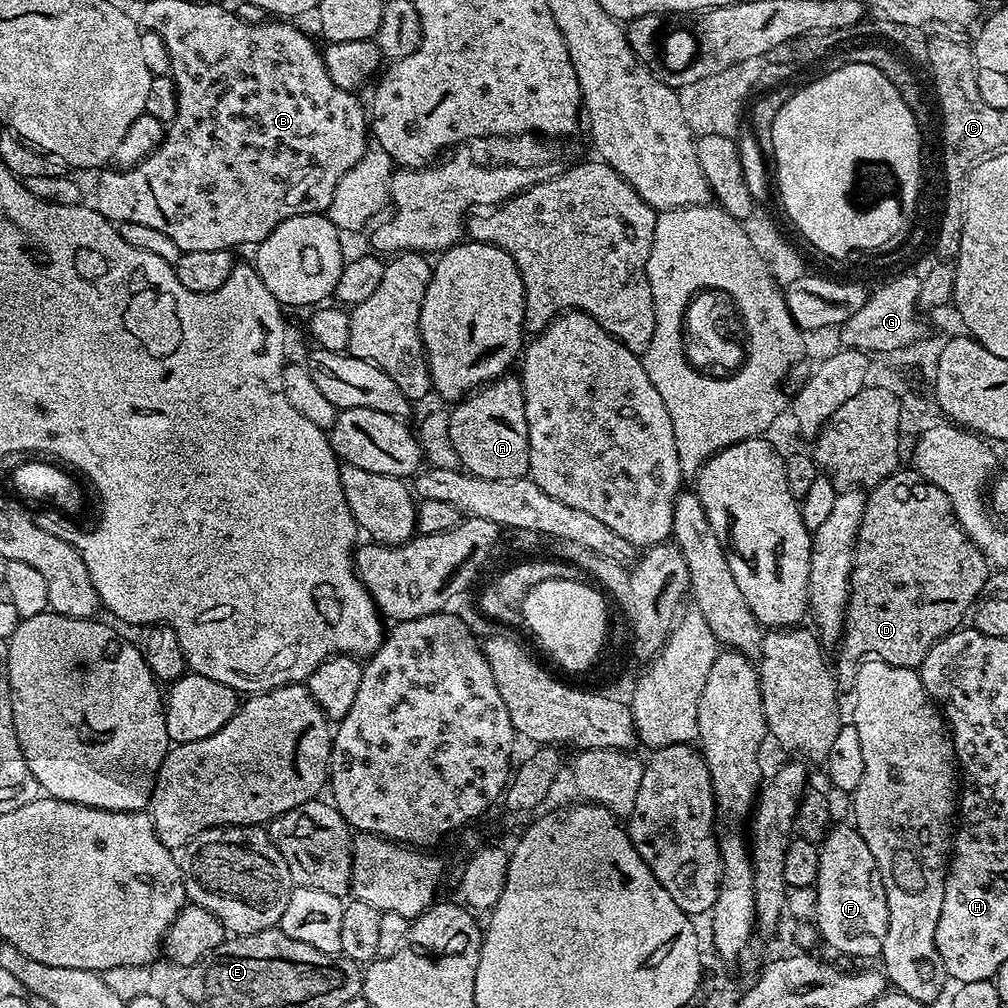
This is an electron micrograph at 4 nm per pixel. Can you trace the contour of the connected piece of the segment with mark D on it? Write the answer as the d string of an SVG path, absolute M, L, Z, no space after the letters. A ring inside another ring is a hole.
M897 470L886 477L881 484L877 484L875 488L867 493L864 501L864 513L858 530L856 553L852 563L852 591L848 594L848 619L844 625L844 634L838 641L840 653L837 654L836 660L834 656L834 675L837 685L841 689L855 689L858 670L861 664L869 658L875 658L886 662L890 666L898 666L899 668L919 669L921 662L926 658L926 654L930 654L932 647L943 636L947 636L949 632L955 632L957 628L965 623L966 617L973 611L977 601L981 599L990 575L988 559L982 554L982 550L978 550L976 543L962 530L962 526L952 509L950 498L946 498L946 494L942 490L938 490L938 486L934 486L934 482L927 480L921 472L915 470L904 471Z

